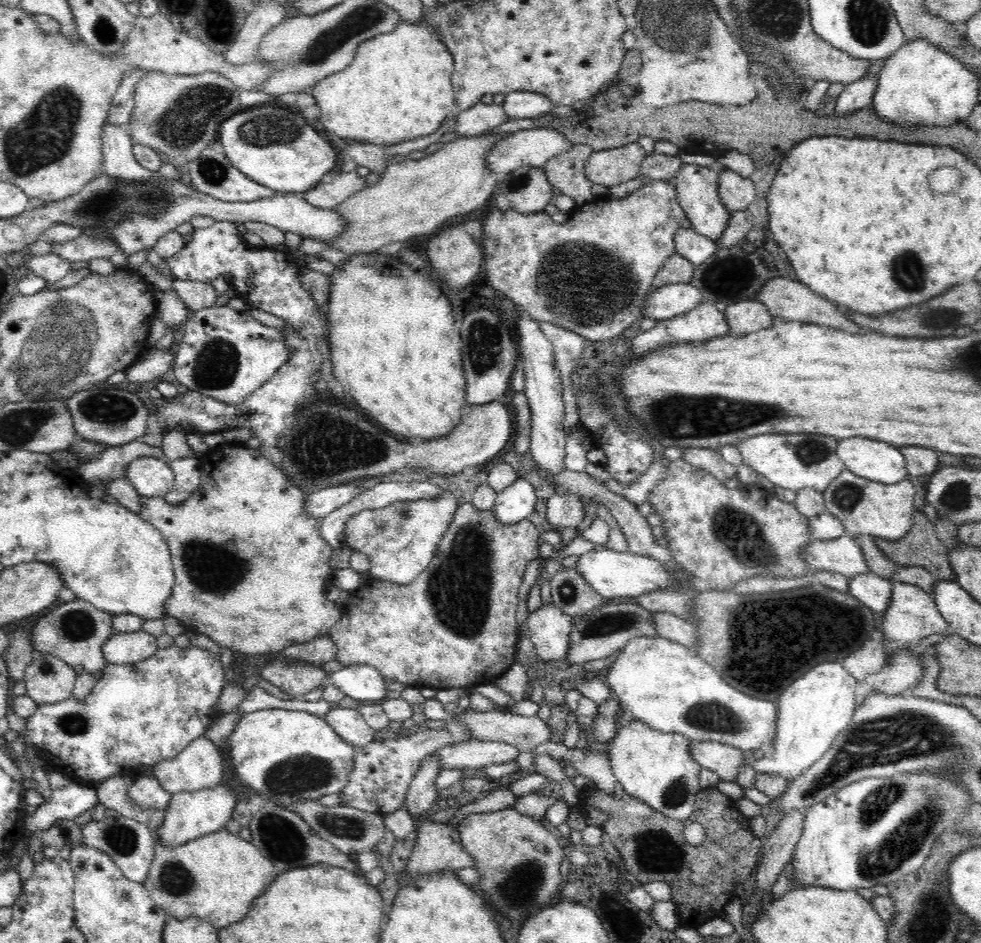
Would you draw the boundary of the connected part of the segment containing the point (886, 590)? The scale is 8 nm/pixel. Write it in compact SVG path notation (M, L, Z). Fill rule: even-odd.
M869 571L850 578L848 593L870 607L876 618L882 619L892 600L892 584L892 581Z

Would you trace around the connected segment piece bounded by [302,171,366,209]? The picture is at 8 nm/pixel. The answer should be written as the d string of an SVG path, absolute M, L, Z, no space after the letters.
M356 171L346 173L338 173L338 175L334 176L330 183L321 182L318 183L314 188L307 190L302 193L302 197L306 202L312 204L316 208L320 209L334 209L334 206L338 206L338 204L342 204L342 202L346 202L352 194L356 194L356 192L360 192L362 188L365 187L366 178L359 176Z

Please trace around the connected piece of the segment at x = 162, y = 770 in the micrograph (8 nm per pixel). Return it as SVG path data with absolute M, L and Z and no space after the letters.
M205 735L196 738L174 758L160 761L153 766L155 776L166 792L178 794L178 792L194 792L204 788L214 788L220 785L224 778L224 764L220 755L219 744L210 741Z

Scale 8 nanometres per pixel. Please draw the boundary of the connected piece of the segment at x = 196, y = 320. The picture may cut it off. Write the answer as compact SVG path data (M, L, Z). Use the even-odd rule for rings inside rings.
M226 305L192 312L175 345L174 376L180 385L227 405L240 405L288 362L283 334Z

